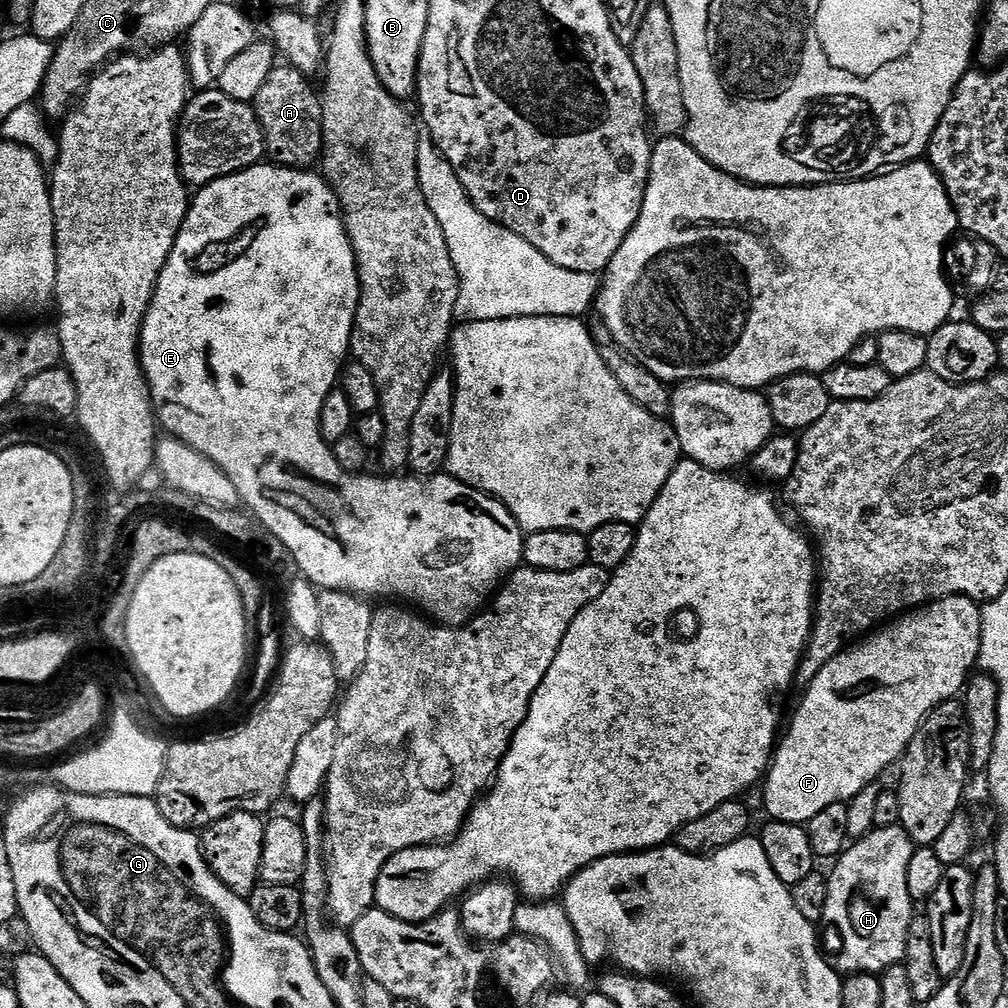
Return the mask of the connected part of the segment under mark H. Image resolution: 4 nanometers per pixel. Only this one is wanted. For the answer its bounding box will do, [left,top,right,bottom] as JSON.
[824,826,914,974]

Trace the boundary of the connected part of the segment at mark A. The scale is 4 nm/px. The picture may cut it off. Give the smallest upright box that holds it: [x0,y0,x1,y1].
[254,66,324,166]

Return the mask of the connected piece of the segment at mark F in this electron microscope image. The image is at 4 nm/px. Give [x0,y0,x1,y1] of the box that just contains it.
[762,596,982,825]

